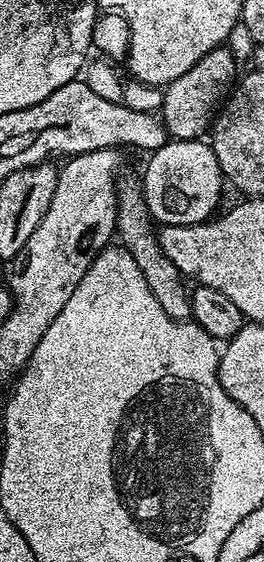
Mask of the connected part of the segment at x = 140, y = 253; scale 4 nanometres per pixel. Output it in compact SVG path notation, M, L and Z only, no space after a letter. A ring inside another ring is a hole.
M121 177L116 183L116 233L119 245L123 246L130 256L134 256L134 264L138 264L142 276L150 292L154 292L154 300L162 304L166 314L175 322L187 322L192 317L192 300L189 287L183 274L174 268L170 256L162 252L162 244L157 227L154 225L152 213L148 211L146 196L144 195L144 184L139 177ZM153 226L153 227L152 227Z

